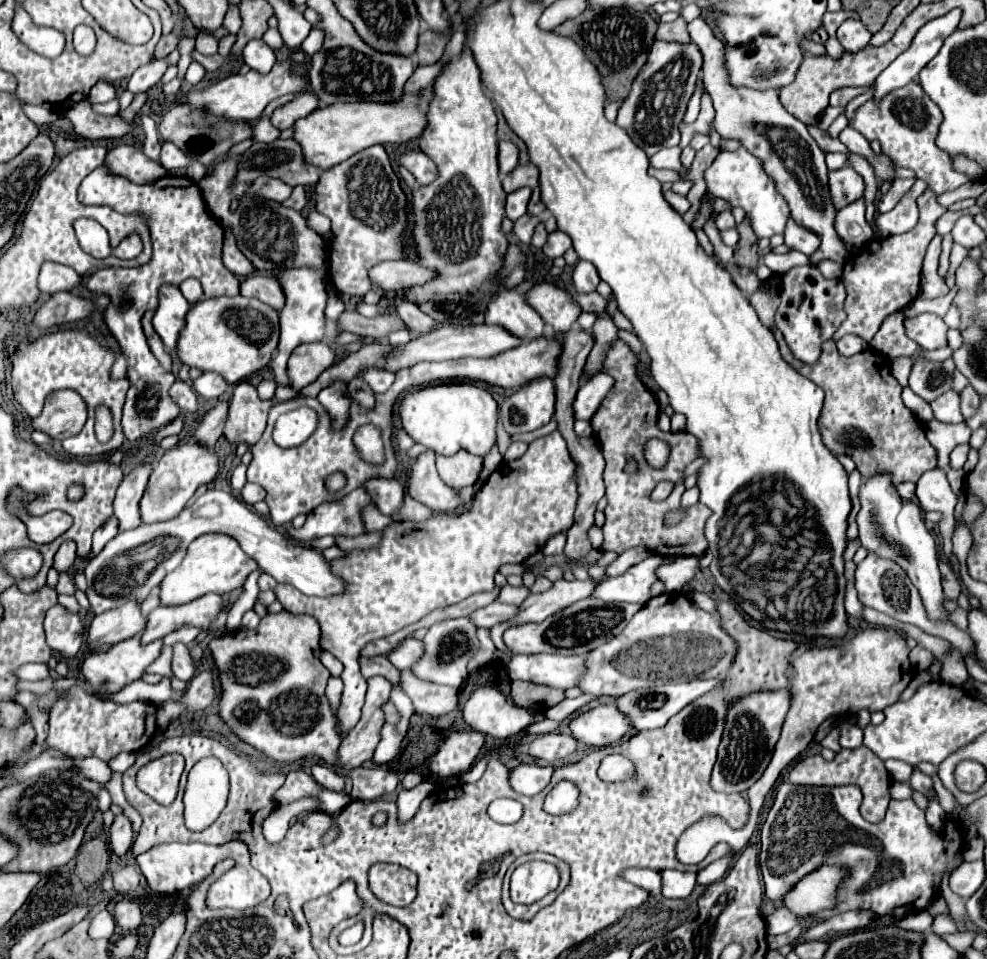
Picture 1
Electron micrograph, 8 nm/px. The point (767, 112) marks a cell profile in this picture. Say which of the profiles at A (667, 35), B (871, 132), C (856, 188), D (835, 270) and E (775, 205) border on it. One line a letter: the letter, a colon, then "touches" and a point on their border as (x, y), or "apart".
A: touches (688, 33)
B: apart
C: touches (829, 191)
D: touches (830, 259)
E: touches (770, 176)

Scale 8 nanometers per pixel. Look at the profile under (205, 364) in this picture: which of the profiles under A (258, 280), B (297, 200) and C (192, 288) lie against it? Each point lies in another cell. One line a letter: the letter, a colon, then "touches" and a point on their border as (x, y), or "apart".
A: touches (260, 301)
B: apart
C: touches (197, 300)

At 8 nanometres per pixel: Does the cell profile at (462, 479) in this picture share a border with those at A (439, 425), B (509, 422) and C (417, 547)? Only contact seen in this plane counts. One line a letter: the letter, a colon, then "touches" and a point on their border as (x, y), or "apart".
A: touches (459, 450)
B: apart
C: touches (441, 478)

